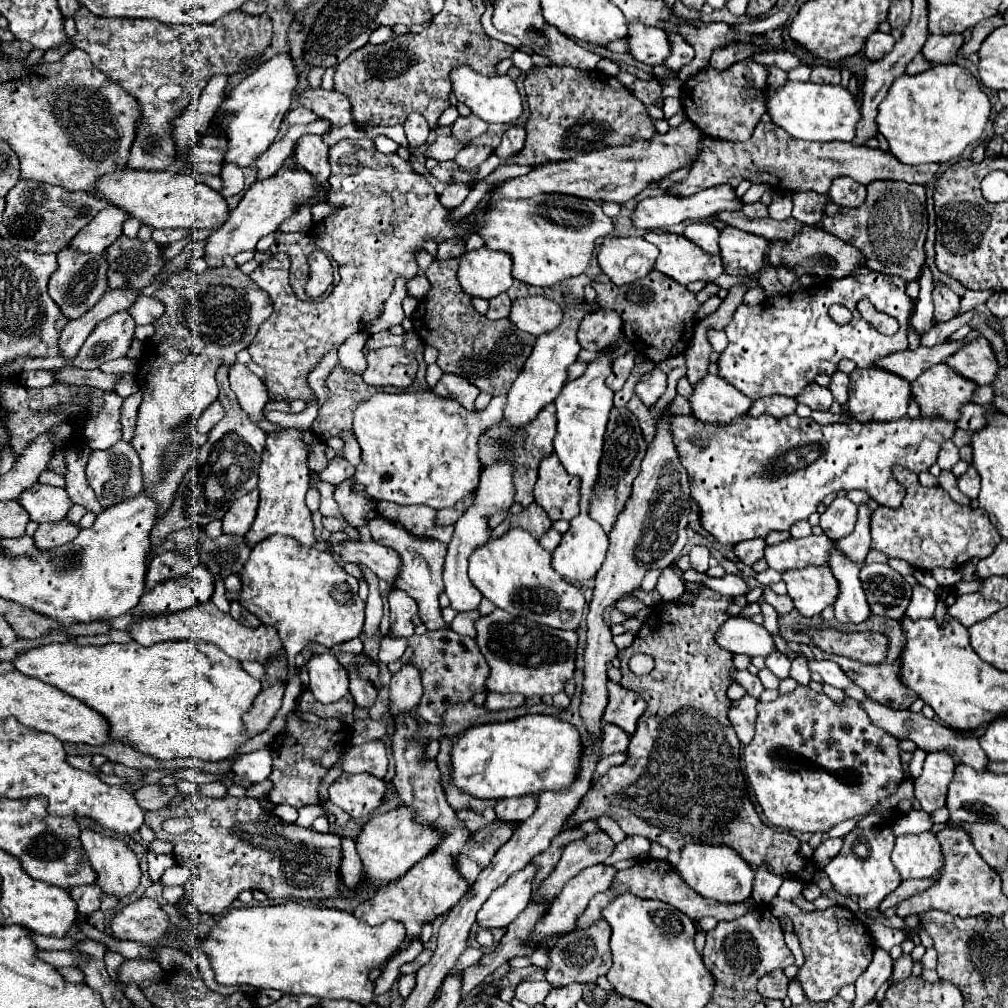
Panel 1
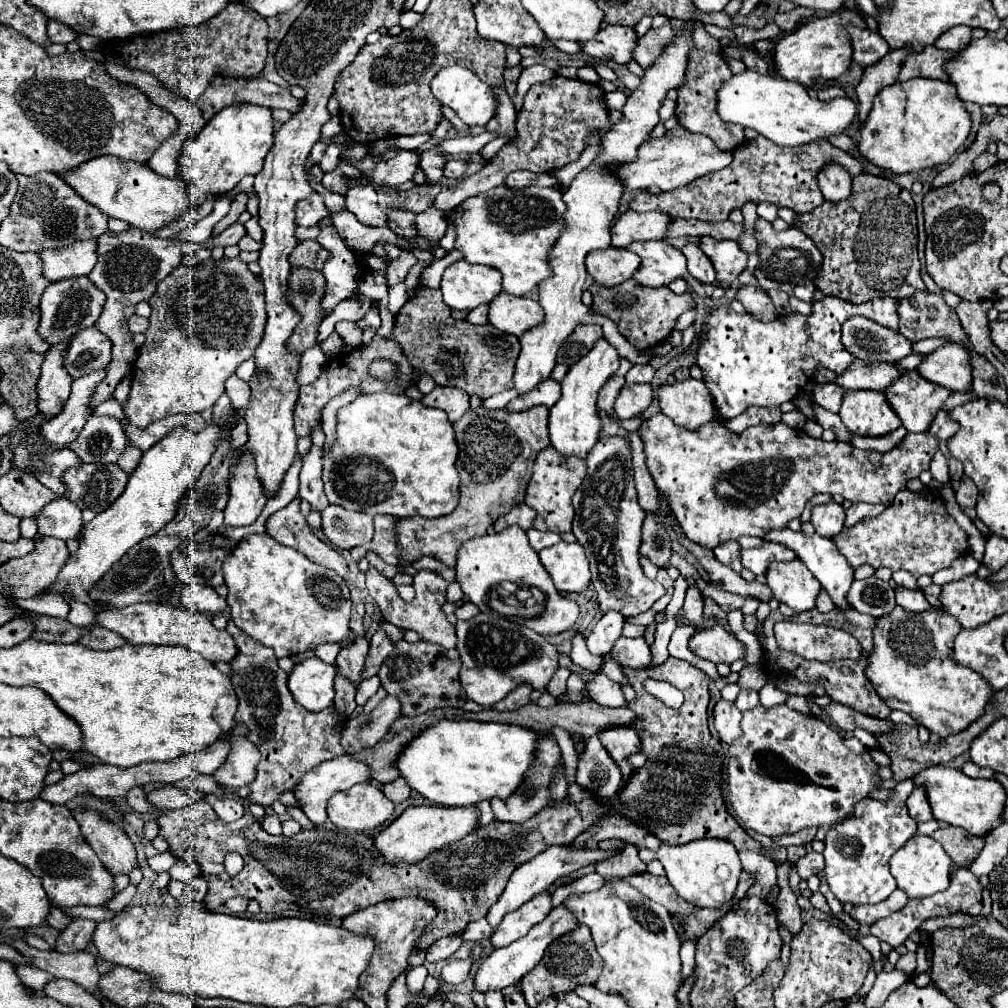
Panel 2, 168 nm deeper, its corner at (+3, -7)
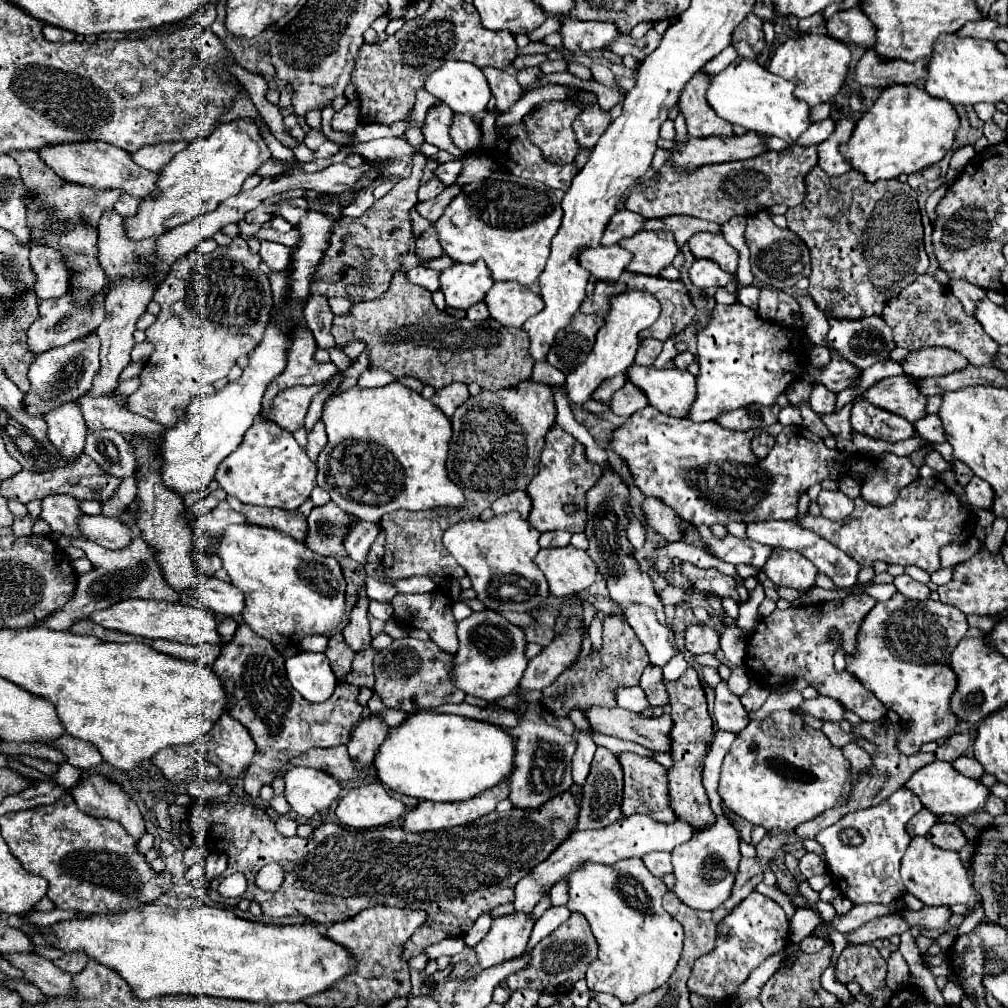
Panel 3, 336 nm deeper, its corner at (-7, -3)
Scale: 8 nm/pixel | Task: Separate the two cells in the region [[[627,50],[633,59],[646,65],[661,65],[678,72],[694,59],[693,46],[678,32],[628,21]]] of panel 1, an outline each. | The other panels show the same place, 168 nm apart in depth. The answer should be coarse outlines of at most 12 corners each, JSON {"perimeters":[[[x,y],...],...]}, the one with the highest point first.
{"perimeters":[[[628,21],[627,50],[656,66],[671,53],[667,31]],[[667,31],[671,53],[663,66],[678,72],[694,59],[693,46]]]}

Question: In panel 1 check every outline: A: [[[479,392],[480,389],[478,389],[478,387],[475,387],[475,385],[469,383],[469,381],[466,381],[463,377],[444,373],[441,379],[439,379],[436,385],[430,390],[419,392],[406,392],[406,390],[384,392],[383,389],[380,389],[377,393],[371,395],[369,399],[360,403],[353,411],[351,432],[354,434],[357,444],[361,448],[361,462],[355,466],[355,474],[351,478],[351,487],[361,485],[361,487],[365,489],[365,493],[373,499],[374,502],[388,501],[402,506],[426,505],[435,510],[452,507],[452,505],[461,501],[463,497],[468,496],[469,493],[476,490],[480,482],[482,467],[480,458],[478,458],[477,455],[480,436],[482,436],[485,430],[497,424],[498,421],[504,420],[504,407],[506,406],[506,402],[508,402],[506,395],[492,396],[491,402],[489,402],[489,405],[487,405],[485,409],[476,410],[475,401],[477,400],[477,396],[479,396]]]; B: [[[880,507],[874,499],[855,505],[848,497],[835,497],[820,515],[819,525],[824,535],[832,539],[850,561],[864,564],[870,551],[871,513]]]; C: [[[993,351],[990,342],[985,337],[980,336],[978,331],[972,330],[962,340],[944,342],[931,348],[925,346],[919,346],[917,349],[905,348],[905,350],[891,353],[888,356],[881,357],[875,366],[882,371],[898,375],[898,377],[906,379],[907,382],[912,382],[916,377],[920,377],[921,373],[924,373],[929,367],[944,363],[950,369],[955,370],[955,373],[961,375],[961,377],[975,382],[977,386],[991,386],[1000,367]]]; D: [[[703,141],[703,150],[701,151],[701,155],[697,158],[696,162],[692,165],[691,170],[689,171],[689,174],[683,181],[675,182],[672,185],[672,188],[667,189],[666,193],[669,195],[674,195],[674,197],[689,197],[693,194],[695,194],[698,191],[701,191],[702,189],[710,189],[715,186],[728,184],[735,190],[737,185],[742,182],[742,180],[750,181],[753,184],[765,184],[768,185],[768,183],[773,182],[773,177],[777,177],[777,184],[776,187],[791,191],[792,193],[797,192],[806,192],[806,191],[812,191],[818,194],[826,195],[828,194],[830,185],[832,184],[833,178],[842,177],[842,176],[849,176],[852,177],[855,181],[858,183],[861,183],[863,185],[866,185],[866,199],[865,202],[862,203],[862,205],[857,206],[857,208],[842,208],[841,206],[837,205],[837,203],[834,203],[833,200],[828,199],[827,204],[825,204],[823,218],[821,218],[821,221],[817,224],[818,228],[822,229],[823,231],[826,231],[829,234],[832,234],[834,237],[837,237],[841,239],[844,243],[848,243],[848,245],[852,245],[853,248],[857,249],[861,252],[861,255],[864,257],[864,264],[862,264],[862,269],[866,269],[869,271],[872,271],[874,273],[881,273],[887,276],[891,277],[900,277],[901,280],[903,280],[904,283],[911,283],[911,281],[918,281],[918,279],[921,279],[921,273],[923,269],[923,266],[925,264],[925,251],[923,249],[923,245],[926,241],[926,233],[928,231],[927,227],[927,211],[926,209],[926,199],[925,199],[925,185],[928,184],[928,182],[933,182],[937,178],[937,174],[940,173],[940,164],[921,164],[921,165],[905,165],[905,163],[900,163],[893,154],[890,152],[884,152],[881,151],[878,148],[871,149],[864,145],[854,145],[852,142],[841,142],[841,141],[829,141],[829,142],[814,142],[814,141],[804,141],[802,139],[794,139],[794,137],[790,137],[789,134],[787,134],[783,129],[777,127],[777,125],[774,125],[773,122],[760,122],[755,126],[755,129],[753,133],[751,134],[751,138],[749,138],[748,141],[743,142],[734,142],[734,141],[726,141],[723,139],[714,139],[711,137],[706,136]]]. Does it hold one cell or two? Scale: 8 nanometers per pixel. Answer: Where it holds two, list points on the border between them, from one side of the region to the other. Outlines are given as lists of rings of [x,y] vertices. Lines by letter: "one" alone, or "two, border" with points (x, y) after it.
A: two, border (430, 389), (439, 396), (450, 397), (456, 400), (469, 411), (476, 411)
B: two, border (858, 505), (854, 529), (834, 542)
C: two, border (979, 336), (960, 347), (945, 362)
D: two, border (866, 185), (873, 180), (891, 179), (922, 184), (924, 186)

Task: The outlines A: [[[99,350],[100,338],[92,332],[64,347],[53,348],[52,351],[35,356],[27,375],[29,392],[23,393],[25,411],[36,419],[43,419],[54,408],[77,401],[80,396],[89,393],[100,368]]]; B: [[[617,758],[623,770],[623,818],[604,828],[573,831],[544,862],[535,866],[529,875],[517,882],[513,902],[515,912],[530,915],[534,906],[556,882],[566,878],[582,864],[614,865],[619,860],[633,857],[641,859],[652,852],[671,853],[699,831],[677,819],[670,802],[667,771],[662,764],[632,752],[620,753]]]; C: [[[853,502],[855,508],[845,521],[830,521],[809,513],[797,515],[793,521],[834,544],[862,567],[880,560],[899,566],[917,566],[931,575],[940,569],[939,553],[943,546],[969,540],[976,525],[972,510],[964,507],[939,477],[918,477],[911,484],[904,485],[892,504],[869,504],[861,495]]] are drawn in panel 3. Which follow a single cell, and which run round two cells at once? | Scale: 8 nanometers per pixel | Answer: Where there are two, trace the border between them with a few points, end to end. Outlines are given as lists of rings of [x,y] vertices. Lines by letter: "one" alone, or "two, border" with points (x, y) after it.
A: one
B: two, border (623, 817), (632, 813), (645, 813), (654, 819), (665, 822), (674, 821), (676, 818)
C: one

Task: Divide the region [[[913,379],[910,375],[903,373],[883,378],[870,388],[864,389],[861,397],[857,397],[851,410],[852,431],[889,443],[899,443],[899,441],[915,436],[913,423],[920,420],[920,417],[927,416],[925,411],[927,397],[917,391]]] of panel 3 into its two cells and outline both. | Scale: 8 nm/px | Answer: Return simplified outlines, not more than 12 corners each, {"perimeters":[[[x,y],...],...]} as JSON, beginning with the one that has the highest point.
{"perimeters":[[[906,373],[883,378],[861,398],[916,423],[927,397]],[[861,397],[853,432],[889,443],[915,436],[913,423]]]}

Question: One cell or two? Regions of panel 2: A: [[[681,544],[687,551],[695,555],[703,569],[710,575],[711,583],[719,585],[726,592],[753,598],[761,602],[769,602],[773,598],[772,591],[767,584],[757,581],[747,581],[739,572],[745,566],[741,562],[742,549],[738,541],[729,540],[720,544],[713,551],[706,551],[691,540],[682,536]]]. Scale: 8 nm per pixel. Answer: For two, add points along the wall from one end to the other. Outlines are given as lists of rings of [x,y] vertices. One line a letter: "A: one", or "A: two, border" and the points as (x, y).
A: two, border (713, 551), (713, 555), (719, 561), (738, 573)

